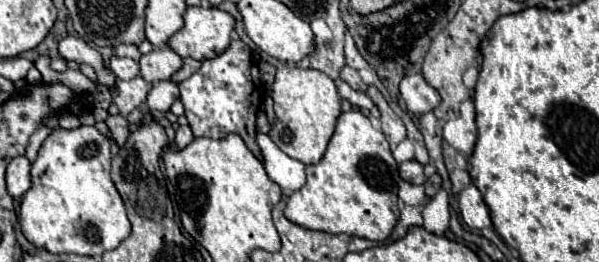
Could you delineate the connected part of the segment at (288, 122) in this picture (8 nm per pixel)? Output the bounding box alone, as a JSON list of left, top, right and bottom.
[258,65,340,165]

